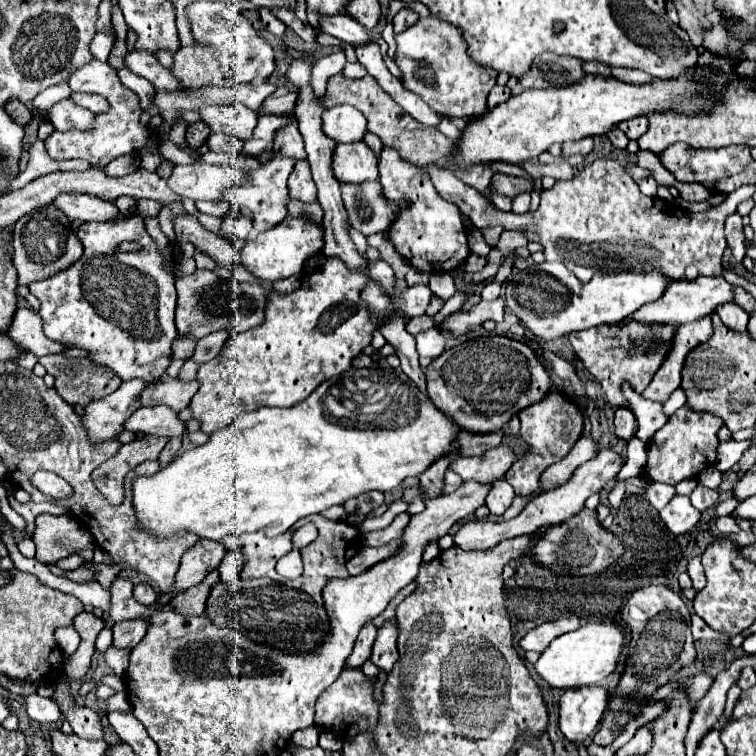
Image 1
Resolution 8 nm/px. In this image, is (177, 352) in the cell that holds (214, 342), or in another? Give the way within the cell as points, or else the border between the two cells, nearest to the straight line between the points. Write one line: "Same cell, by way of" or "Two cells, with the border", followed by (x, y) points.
Two cells, with the border (193, 358), (197, 346), (197, 339)

